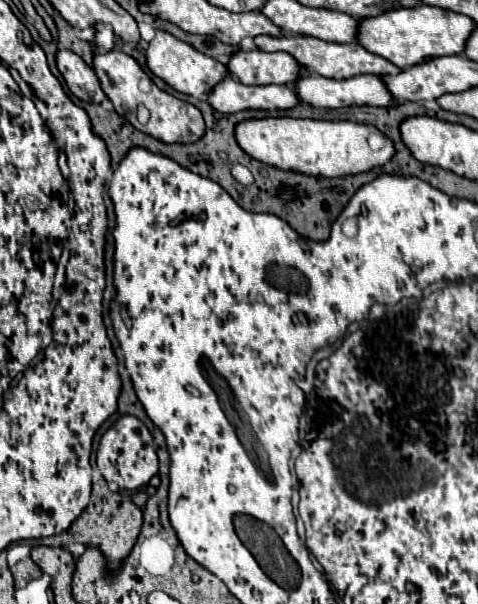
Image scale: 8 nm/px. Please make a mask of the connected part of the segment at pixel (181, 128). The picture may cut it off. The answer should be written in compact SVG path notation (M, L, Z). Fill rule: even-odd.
M119 49L103 53L103 55L95 55L93 59L93 69L101 81L101 87L105 91L105 95L109 97L109 101L113 103L115 111L125 117L127 121L131 121L133 127L137 127L139 131L151 135L153 139L159 139L163 143L195 143L205 135L205 121L203 115L197 107L193 107L187 101L181 101L165 91L161 91L155 83L151 83L149 79L141 81L141 77L149 77L143 67L129 55L121 53ZM143 103L149 111L151 111L151 119L147 125L141 125L137 121L137 105Z

